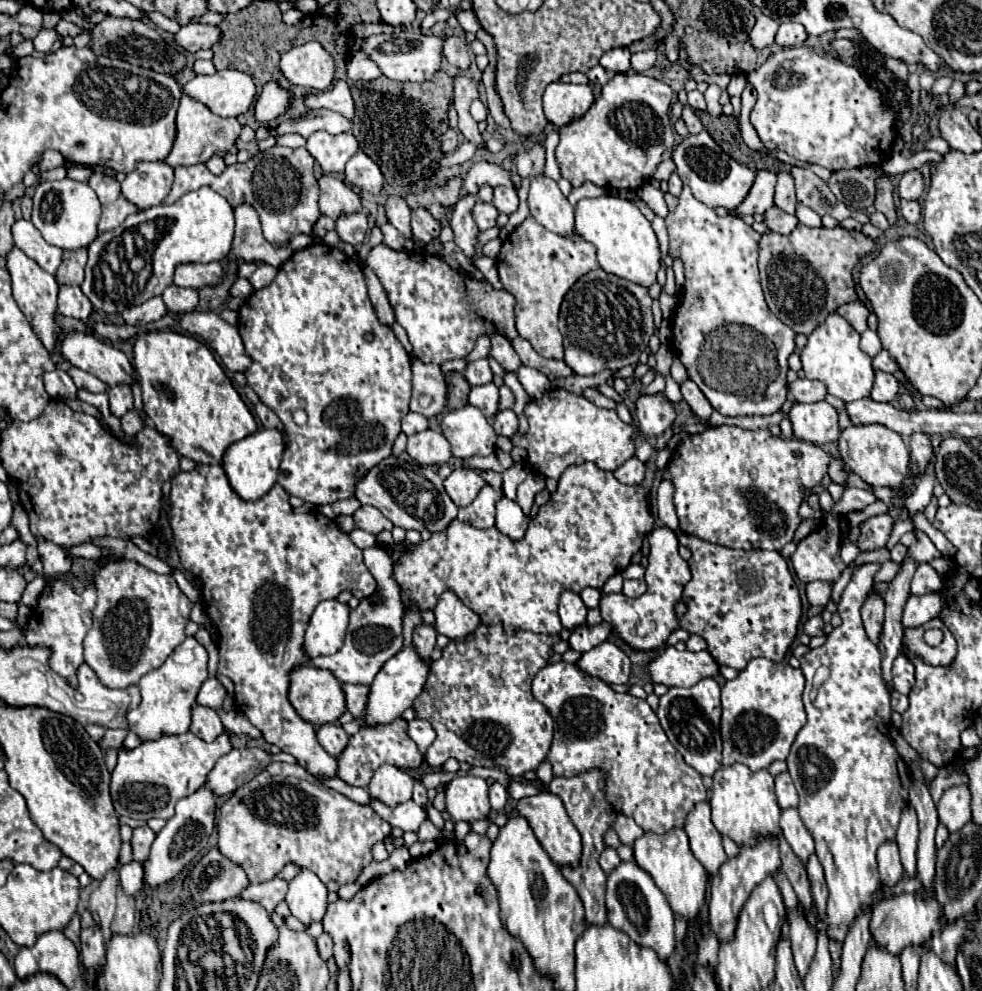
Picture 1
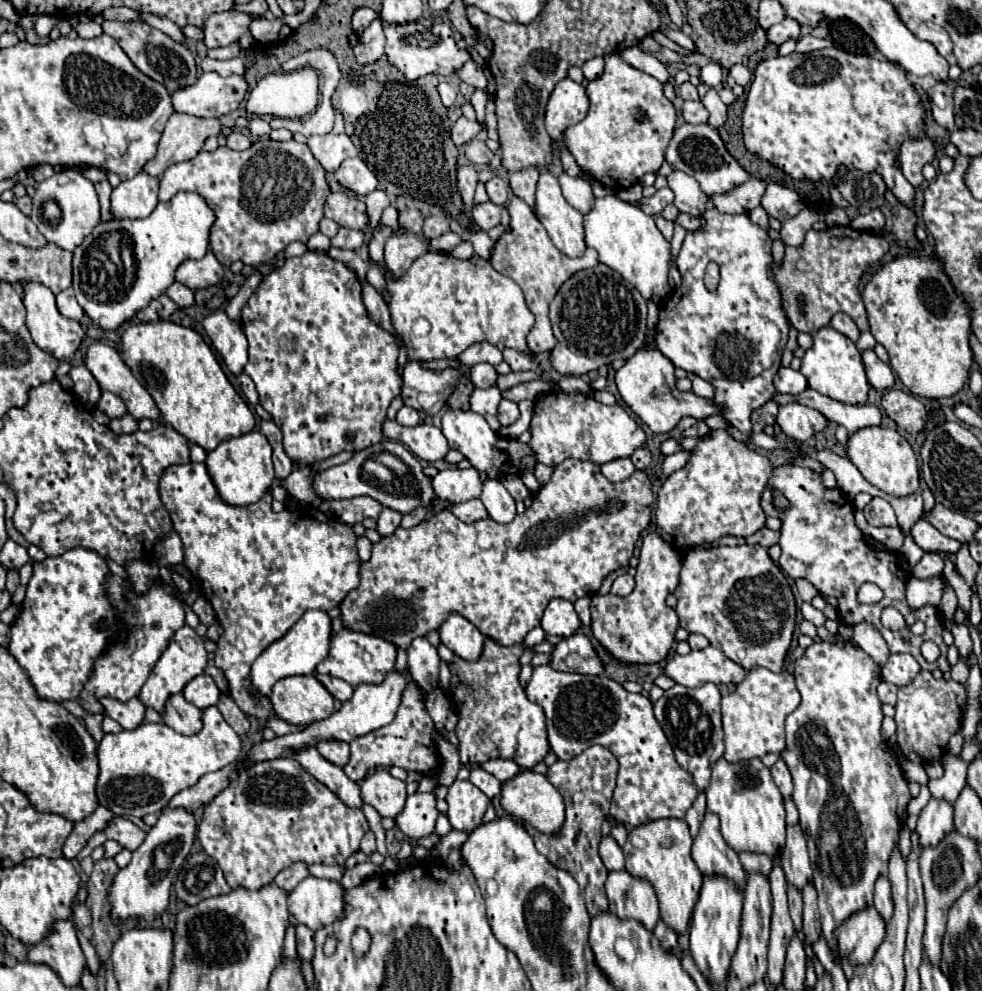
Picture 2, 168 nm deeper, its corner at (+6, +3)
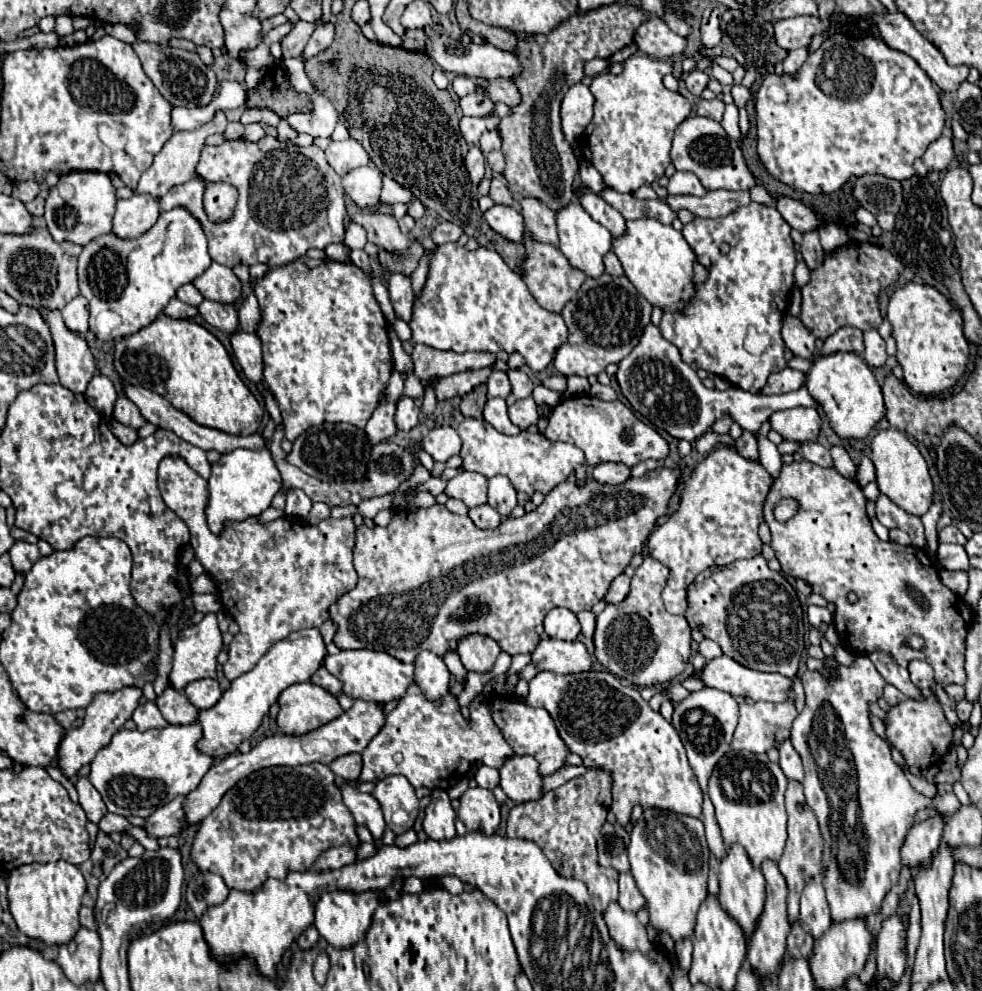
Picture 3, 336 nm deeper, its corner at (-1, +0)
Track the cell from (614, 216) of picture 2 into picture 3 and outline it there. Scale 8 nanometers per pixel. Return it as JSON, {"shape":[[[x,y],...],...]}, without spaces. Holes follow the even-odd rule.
{"shape":[[[654,218],[628,220],[626,232],[622,236],[612,238],[612,252],[618,256],[626,278],[652,306],[676,312],[682,310],[684,304],[694,296],[692,284],[694,252],[686,244],[682,232],[674,230],[672,226],[660,224]]]}

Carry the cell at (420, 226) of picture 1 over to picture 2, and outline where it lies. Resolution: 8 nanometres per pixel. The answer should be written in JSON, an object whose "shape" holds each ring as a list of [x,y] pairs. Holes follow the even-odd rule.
{"shape":[[[427,217],[425,219],[425,225],[423,225],[425,239],[439,237],[439,235],[443,235],[447,231],[449,231],[449,219],[447,217]]]}

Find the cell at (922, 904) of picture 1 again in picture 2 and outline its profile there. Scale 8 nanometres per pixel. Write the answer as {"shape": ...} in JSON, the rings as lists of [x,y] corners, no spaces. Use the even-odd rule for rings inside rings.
{"shape":[[[869,907],[849,915],[833,935],[839,959],[849,959],[851,965],[867,965],[885,939],[885,921]]]}

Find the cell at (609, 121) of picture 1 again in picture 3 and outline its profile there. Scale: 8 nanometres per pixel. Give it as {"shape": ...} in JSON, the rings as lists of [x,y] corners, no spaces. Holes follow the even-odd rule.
{"shape":[[[636,54],[624,62],[620,74],[602,72],[598,74],[590,90],[596,98],[594,118],[590,130],[582,136],[582,156],[602,174],[608,188],[616,192],[636,192],[644,184],[652,184],[664,176],[666,166],[670,164],[670,148],[676,128],[690,116],[690,102],[676,92],[664,88],[662,78],[672,72],[672,62],[660,62],[648,58],[646,54]]]}

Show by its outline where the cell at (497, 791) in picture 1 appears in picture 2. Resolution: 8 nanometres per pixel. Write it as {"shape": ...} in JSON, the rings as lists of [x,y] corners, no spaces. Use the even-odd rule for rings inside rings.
{"shape":[[[473,767],[471,769],[469,781],[473,785],[477,785],[489,799],[493,799],[495,795],[499,795],[499,791],[501,791],[501,781],[497,781],[497,777],[493,777],[491,773],[483,771],[481,767]]]}

